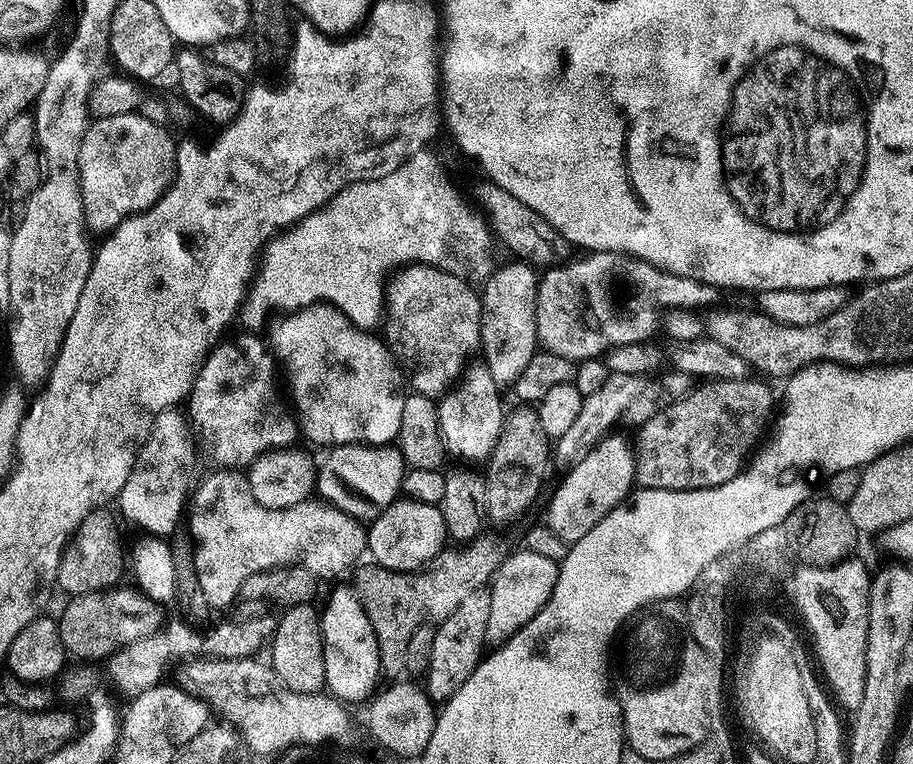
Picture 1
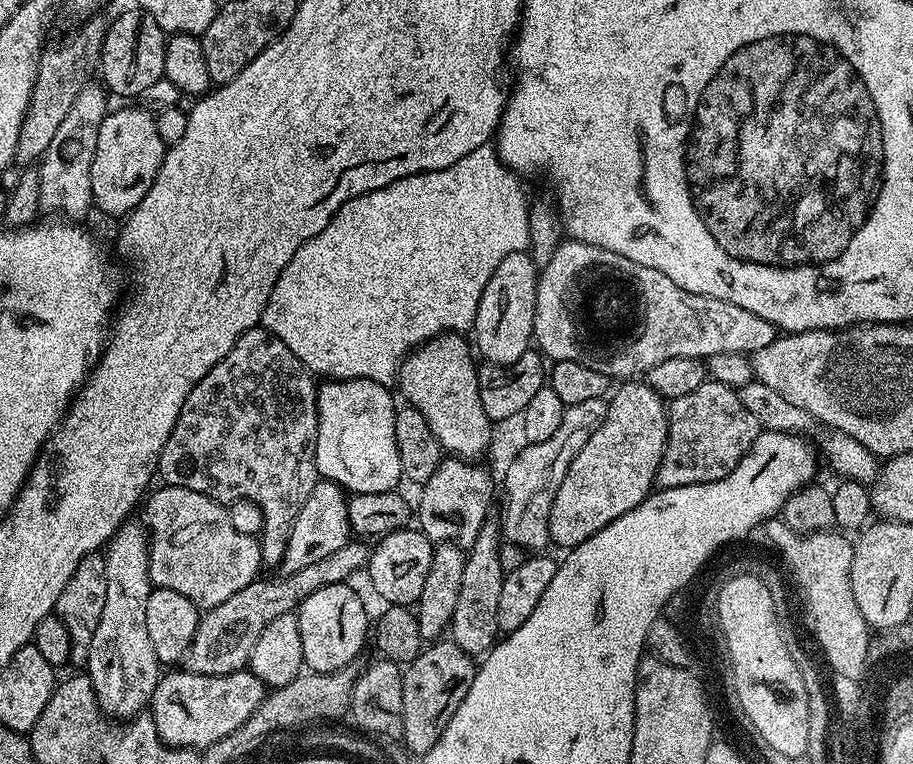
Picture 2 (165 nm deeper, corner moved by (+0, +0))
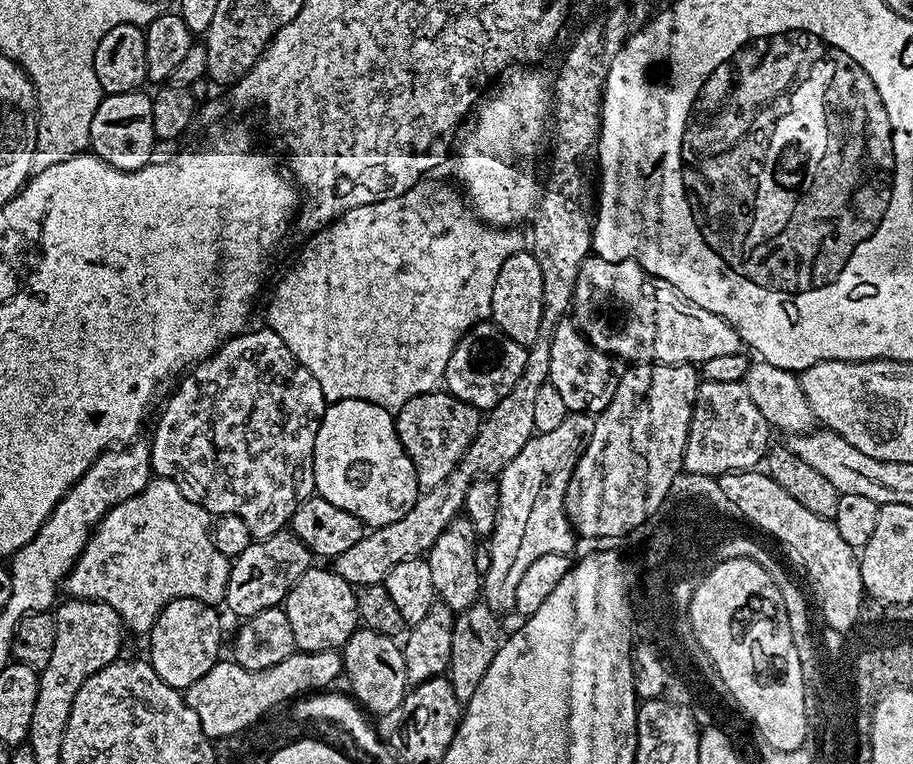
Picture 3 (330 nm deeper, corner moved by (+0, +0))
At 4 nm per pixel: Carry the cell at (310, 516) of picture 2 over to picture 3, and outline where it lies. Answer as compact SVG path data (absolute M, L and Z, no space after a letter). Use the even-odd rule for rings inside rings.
M290 530L265 540L253 540L250 546L246 546L246 550L242 550L242 554L231 561L232 569L222 601L223 607L228 607L239 618L281 607L294 582L298 582L298 578L302 578L302 574L306 574L306 570L313 567L313 564L312 551Z

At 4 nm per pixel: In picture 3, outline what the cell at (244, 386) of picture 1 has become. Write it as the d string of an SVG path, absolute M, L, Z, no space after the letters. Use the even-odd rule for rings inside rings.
M261 326L261 328L254 329L253 332L245 330L240 335L233 336L215 354L195 365L175 385L175 388L176 393L169 398L168 405L165 406L164 413L161 414L160 421L156 424L156 433L153 434L152 440L150 439L151 471L159 479L174 482L174 486L178 486L178 490L182 490L182 494L186 494L186 498L190 498L190 502L198 502L198 506L205 508L213 517L226 514L240 516L242 522L246 522L246 526L250 526L253 540L265 540L285 531L292 523L294 510L298 510L298 506L302 506L302 502L311 498L316 490L314 438L318 434L318 426L324 417L326 401L322 394L322 386L318 386L314 374L310 374L310 370L306 370L306 366L302 366L302 362L298 362L298 358L294 358L294 354L290 354L290 346L286 346L286 342L282 342L282 338L278 338L278 334L274 334L272 328Z

